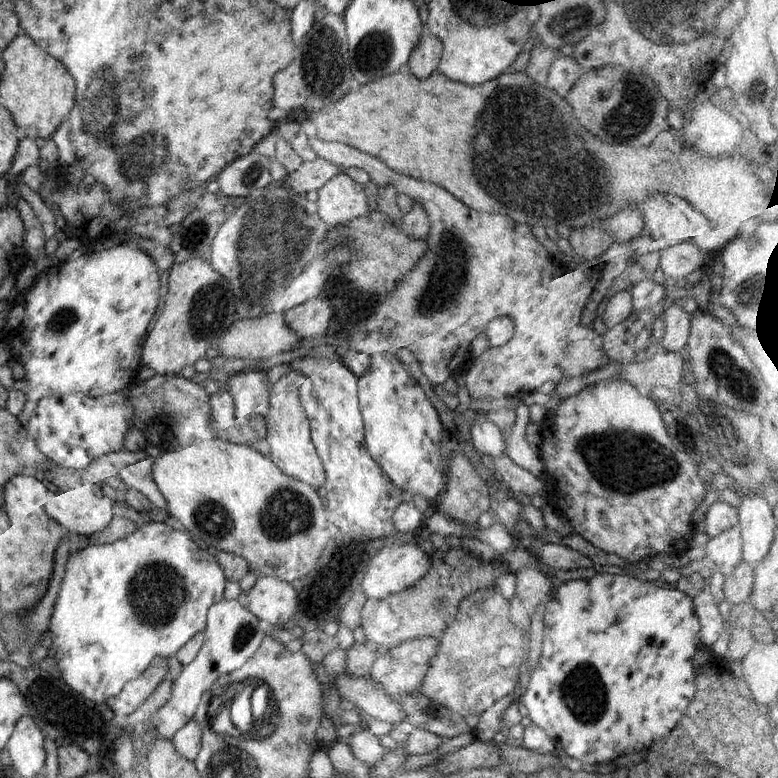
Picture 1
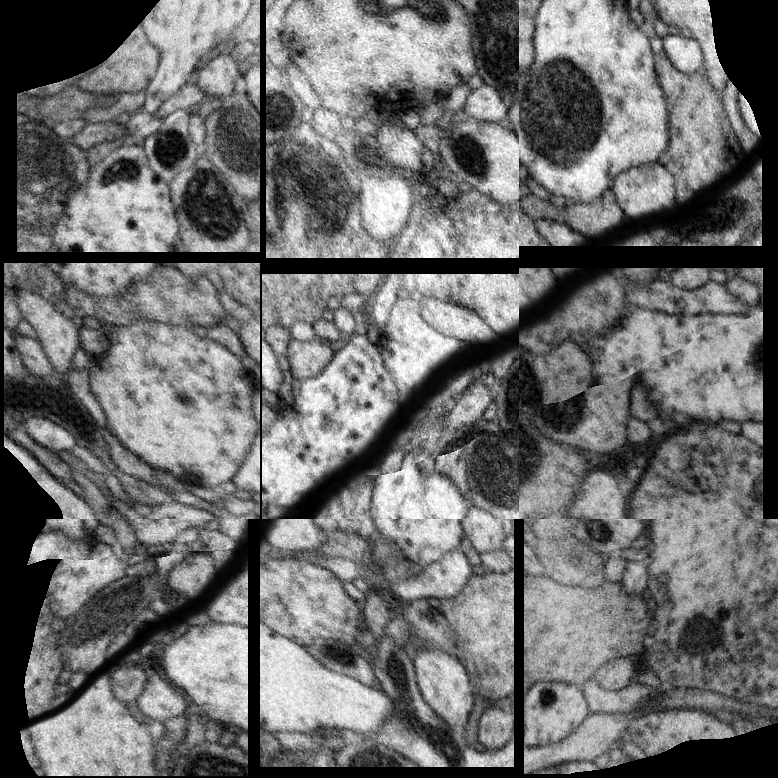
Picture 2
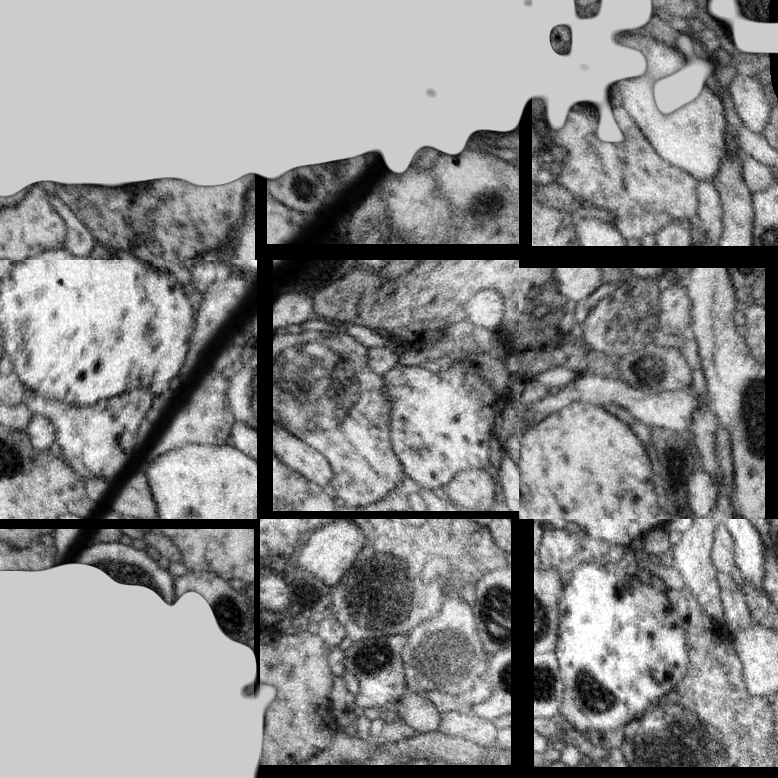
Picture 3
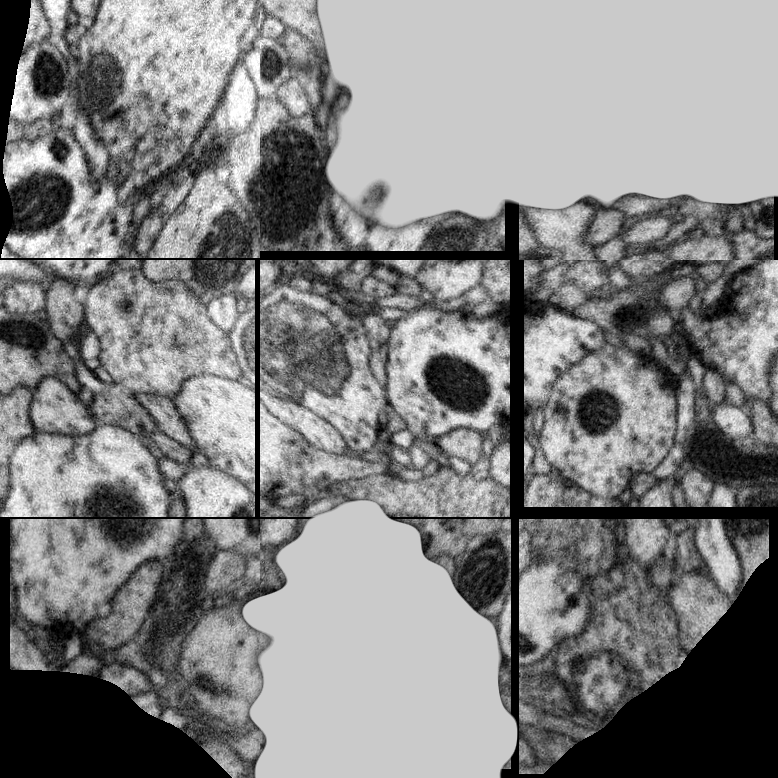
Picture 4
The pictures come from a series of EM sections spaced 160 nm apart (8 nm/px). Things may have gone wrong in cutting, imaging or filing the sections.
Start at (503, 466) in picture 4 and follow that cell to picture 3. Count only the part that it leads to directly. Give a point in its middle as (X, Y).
(518, 503)

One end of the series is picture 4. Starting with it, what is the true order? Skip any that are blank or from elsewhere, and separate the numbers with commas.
4, 2, 3, 1

